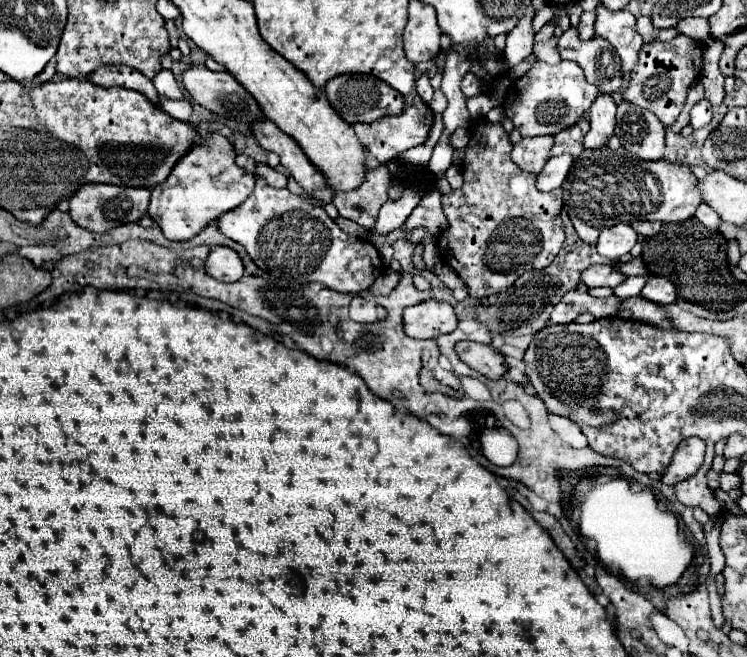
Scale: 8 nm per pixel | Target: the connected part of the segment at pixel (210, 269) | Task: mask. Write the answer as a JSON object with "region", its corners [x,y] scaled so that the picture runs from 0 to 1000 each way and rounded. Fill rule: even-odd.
{"region":[[[285,376],[274,397],[274,412],[280,416],[280,422],[301,431],[312,431],[325,422],[323,394],[307,376]]]}

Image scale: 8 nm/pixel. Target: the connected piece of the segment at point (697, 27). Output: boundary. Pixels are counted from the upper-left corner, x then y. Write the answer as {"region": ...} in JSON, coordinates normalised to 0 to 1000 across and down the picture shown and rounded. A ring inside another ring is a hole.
{"region":[[[920,26],[917,32],[909,32],[906,47],[920,53],[920,56],[936,59],[936,62],[944,62],[952,53],[949,50],[949,32],[938,29],[938,26]]]}

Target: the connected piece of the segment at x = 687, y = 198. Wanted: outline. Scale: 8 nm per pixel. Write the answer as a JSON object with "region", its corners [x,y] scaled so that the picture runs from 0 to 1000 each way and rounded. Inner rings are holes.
{"region":[[[815,224],[780,230],[772,239],[754,275],[754,318],[770,342],[772,358],[797,373],[802,355],[823,339],[842,336],[890,336],[914,339],[928,330],[938,309],[928,288],[930,266],[920,251],[906,251],[893,242],[861,245],[847,239],[837,224],[818,230]]]}

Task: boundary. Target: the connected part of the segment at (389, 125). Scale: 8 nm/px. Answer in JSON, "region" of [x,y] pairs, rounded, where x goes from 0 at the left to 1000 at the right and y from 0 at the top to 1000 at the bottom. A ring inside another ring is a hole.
{"region":[[[556,148],[553,160],[545,163],[534,178],[510,178],[510,181],[505,181],[499,187],[478,187],[478,190],[473,190],[473,196],[475,196],[478,209],[483,212],[483,218],[489,221],[489,227],[507,248],[518,248],[521,242],[531,239],[534,233],[539,233],[539,230],[545,230],[550,224],[566,221],[572,215],[577,190],[580,190],[580,172],[577,172],[577,166],[561,148]]]}

